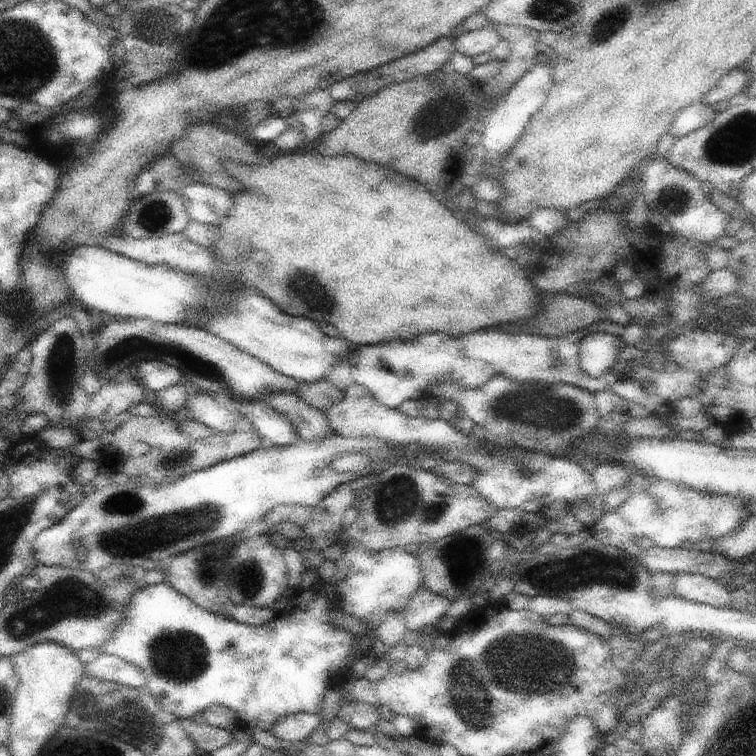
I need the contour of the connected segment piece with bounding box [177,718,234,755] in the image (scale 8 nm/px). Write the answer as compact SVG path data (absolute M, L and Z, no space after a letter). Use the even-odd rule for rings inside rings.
M177 718L178 726L194 740L198 751L207 755L218 748L226 746L232 742L232 731L212 726L208 723L196 723L193 719Z

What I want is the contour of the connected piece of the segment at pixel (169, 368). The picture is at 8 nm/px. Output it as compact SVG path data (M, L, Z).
M146 360L140 364L137 377L146 390L162 391L185 379L178 368L160 360Z

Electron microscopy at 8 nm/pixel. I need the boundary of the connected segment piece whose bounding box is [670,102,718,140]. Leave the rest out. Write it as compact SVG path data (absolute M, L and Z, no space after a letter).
M704 102L691 104L682 110L680 114L677 114L676 120L670 128L670 133L676 140L682 138L689 132L708 126L714 120L716 114L718 112L710 104Z

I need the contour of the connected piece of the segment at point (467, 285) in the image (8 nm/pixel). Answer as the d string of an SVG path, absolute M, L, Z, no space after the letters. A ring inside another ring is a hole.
M294 152L274 156L258 164L242 164L234 160L224 160L222 166L226 172L236 178L242 184L242 190L232 195L232 210L228 216L218 222L220 238L212 248L214 256L231 275L247 289L255 289L258 293L270 298L278 308L286 314L303 317L316 322L326 320L334 324L342 334L344 340L359 346L376 346L380 342L392 342L392 340L412 340L420 334L430 332L444 332L448 336L464 336L472 334L476 330L486 330L492 326L500 326L506 322L514 323L520 320L534 318L542 312L542 304L538 298L538 290L532 284L532 279L527 276L526 270L512 258L496 252L480 232L476 232L462 220L458 220L446 205L439 201L420 182L408 178L403 174L386 168L377 162L364 162L352 155L336 155L334 158L318 154L304 154Z

